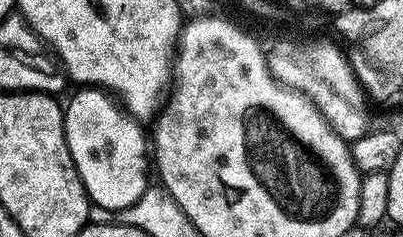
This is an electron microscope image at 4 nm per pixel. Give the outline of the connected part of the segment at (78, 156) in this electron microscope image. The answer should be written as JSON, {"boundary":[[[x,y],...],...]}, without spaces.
{"boundary":[[[81,88],[78,89],[78,94],[74,96],[73,99],[68,103],[64,103],[63,109],[65,111],[65,139],[67,140],[67,148],[71,152],[71,160],[75,164],[75,168],[79,172],[79,176],[83,180],[83,188],[89,193],[89,201],[93,206],[98,206],[104,210],[110,212],[116,212],[127,208],[131,204],[135,204],[135,200],[139,200],[139,196],[143,196],[145,190],[149,185],[151,185],[151,178],[149,178],[149,170],[151,174],[151,142],[147,137],[147,132],[145,136],[145,130],[140,121],[134,118],[124,106],[121,105],[120,101],[114,95],[110,94],[107,90],[102,90],[100,88]]]}

